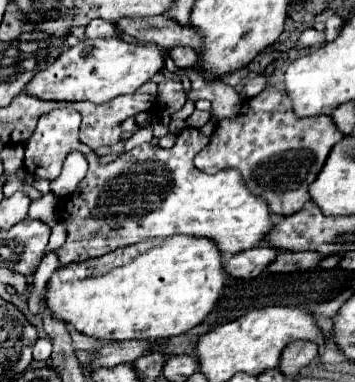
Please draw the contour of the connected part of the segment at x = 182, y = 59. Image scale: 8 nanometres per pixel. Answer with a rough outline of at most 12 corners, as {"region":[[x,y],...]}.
{"region":[[189,46],[169,52],[177,68],[193,68],[197,54]]}

